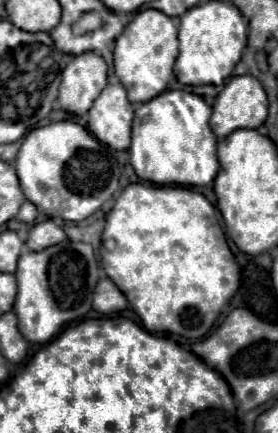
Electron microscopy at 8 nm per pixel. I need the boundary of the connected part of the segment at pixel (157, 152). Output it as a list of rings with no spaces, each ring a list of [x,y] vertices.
[[[165,90],[141,104],[133,118],[133,142],[129,148],[131,166],[137,176],[153,184],[207,186],[219,172],[217,138],[209,126],[211,106],[197,94]]]

